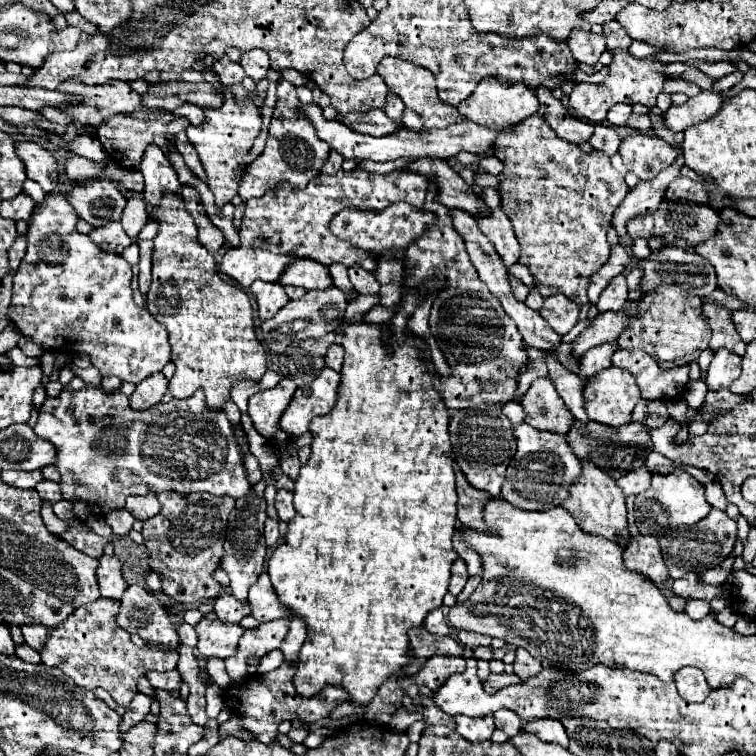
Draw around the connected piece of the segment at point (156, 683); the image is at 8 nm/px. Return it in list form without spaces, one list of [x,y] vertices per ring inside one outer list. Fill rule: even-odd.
[[[148,671],[148,681],[154,689],[164,689],[164,691],[178,691],[182,685],[182,679],[178,671]]]

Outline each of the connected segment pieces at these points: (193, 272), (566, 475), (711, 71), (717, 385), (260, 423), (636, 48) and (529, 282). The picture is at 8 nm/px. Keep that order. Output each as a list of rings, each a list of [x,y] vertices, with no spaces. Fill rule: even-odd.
[[[180,193],[162,195],[162,203],[150,209],[158,223],[152,255],[152,287],[148,291],[148,311],[158,323],[166,325],[172,345],[176,373],[168,383],[174,399],[186,399],[196,389],[204,389],[206,405],[222,409],[230,397],[234,379],[260,381],[266,373],[266,353],[254,331],[254,315],[242,287],[222,281],[216,259],[196,239],[196,225],[184,207]],[[206,273],[214,273],[208,275]]]
[[[528,423],[514,427],[514,435],[518,441],[518,451],[506,471],[500,497],[504,497],[510,505],[526,511],[546,511],[560,505],[568,497],[570,485],[580,477],[582,471],[578,457],[566,443],[566,437],[552,431],[538,431]]]
[[[694,60],[691,64],[699,68],[702,72],[714,80],[720,79],[738,70],[734,63],[728,61],[710,63]]]
[[[724,347],[714,353],[714,359],[708,367],[706,385],[710,391],[718,391],[722,387],[730,387],[734,379],[740,375],[740,357]]]
[[[280,379],[274,389],[264,389],[248,399],[248,415],[252,417],[254,429],[274,445],[288,443],[288,435],[278,427],[278,419],[288,407],[296,383],[290,379]]]
[[[632,41],[632,45],[630,45],[630,53],[632,53],[634,57],[648,57],[648,55],[660,53],[660,47],[650,47],[650,45],[646,45],[646,43]]]
[[[514,265],[514,267],[508,269],[508,273],[514,275],[514,277],[518,277],[518,279],[528,287],[528,289],[534,289],[534,277],[530,275],[528,267],[524,267],[524,265]]]

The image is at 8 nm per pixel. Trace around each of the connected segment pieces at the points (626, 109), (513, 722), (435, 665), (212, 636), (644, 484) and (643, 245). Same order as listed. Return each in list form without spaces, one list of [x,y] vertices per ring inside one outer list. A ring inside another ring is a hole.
[[[614,105],[610,111],[608,111],[608,123],[618,127],[618,125],[624,125],[626,119],[630,117],[632,113],[632,107],[630,105]]]
[[[506,709],[494,713],[494,725],[496,729],[502,729],[508,737],[514,737],[522,729],[520,717],[514,715],[514,711],[506,711]]]
[[[434,655],[416,673],[416,679],[418,679],[418,683],[426,685],[428,689],[436,691],[450,675],[462,673],[464,669],[466,669],[464,657],[438,657],[438,655]]]
[[[202,619],[196,625],[198,635],[198,653],[202,657],[232,657],[238,649],[238,641],[244,635],[240,625],[222,623],[220,619]]]
[[[640,467],[638,471],[630,471],[618,479],[618,487],[624,491],[624,495],[640,495],[650,487],[652,473],[646,467]]]
[[[636,239],[630,249],[632,249],[632,253],[634,253],[636,259],[648,259],[650,257],[650,249],[648,249],[646,239]]]

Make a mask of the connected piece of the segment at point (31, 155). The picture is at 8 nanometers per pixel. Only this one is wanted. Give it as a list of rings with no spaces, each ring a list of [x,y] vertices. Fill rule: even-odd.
[[[18,141],[16,153],[26,165],[28,179],[40,183],[44,193],[56,191],[56,187],[58,187],[58,183],[56,183],[58,161],[50,151],[46,151],[44,147],[40,147],[34,141]]]

